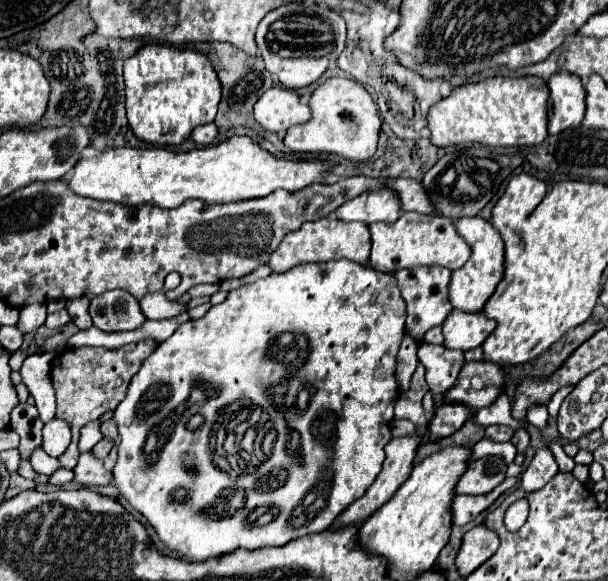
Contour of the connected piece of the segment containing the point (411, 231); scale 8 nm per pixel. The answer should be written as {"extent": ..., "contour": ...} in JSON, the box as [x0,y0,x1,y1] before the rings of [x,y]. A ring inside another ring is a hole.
{"extent":[369,212,471,272],"contour":[[[403,212],[393,224],[371,224],[369,232],[373,240],[369,264],[379,272],[397,272],[413,266],[445,266],[449,270],[457,270],[471,256],[471,248],[455,232],[455,222],[437,214]]]}

